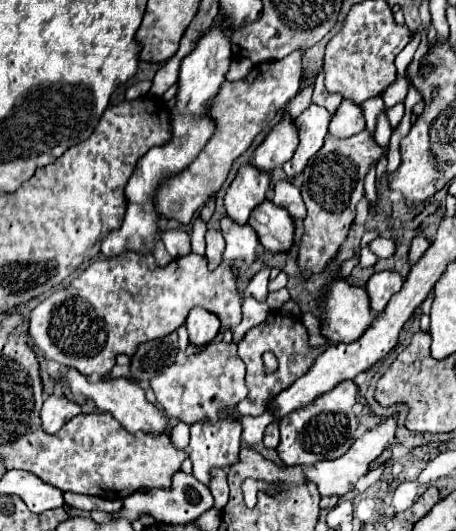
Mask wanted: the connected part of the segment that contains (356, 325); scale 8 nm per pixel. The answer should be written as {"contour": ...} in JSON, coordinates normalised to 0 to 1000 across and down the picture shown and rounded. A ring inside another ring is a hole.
{"contour":[[[748,465],[739,476],[739,499],[735,499],[735,529],[721,540],[721,552],[713,559],[708,582],[704,582],[704,612],[708,612],[708,631],[730,642],[730,646],[774,646],[779,638],[787,638],[800,627],[800,616],[809,616],[809,608],[818,608],[818,586],[809,582],[809,556],[800,544],[792,540],[770,540],[757,525],[748,525],[748,518],[739,514],[743,499],[765,488],[774,480],[770,469]]]}

